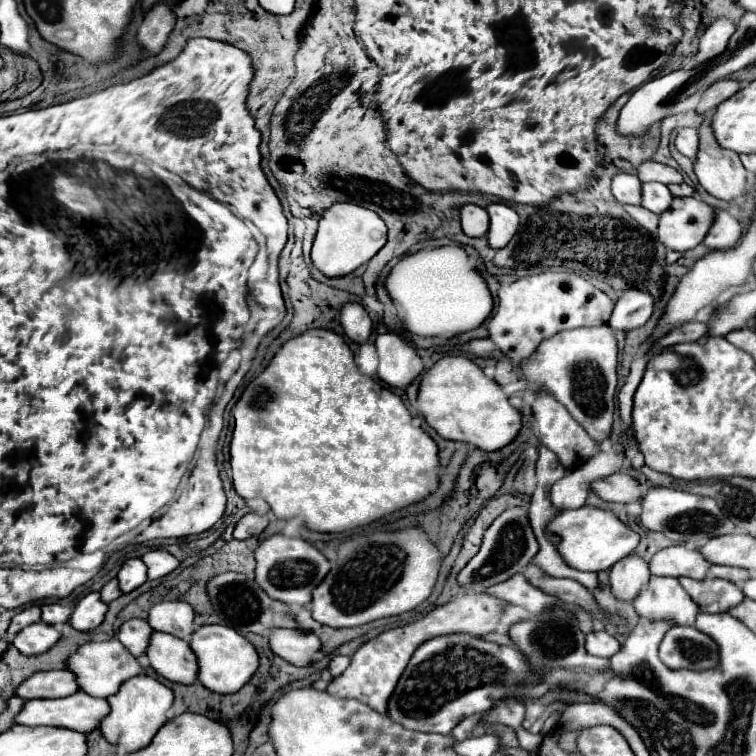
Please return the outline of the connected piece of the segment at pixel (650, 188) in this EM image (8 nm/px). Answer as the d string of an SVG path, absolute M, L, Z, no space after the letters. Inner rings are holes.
M655 182L643 184L643 202L641 202L643 208L651 210L653 214L663 214L667 208L671 208L671 202L673 194L665 184L655 184Z

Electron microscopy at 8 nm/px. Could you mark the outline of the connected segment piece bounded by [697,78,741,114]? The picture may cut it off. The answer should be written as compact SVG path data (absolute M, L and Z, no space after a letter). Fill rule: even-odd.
M721 80L721 82L715 82L711 88L703 90L701 92L701 100L699 100L699 106L697 106L697 112L705 114L705 112L711 112L715 110L721 102L725 102L727 98L731 98L735 92L739 92L741 88L741 82L737 80Z

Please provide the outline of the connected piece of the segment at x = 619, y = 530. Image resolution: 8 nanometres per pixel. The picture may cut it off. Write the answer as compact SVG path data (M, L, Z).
M581 506L577 510L565 510L557 514L547 524L547 532L561 538L561 542L557 544L557 552L571 568L595 574L601 570L609 570L615 562L629 556L639 544L639 534L625 526L613 512L593 506Z

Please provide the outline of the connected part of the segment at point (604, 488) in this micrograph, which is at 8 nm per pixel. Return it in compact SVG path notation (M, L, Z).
M611 474L605 478L593 480L589 488L591 492L595 492L599 498L607 502L629 504L629 502L639 502L639 498L643 498L639 482L627 474Z

